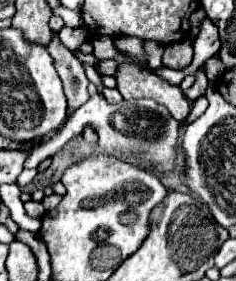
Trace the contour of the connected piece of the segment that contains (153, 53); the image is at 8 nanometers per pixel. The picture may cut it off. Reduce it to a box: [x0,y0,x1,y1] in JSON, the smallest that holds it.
[144,41,164,69]

